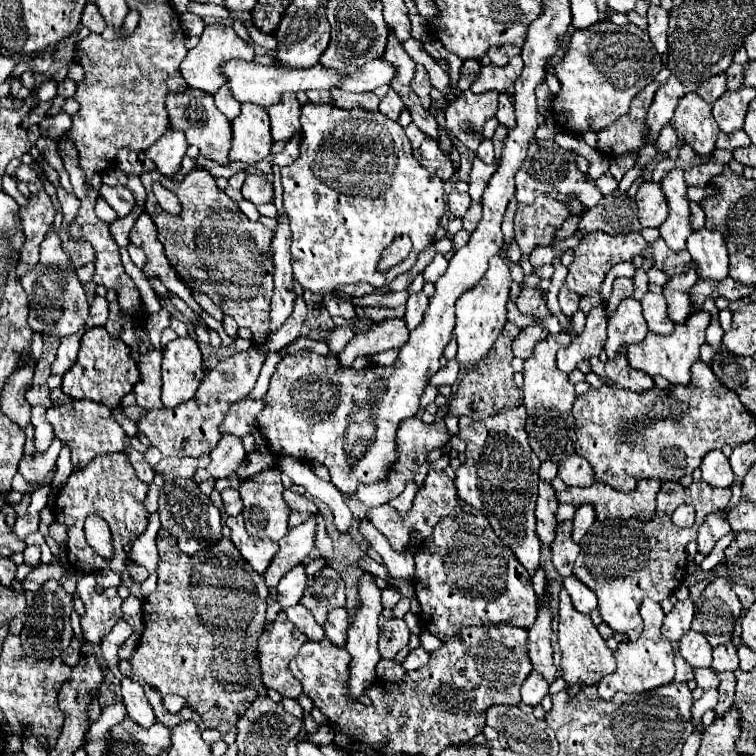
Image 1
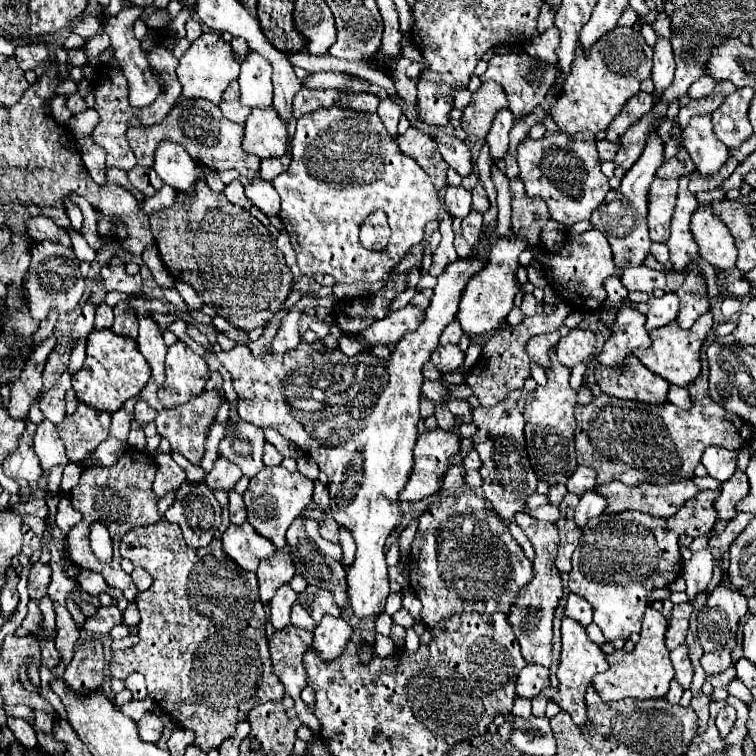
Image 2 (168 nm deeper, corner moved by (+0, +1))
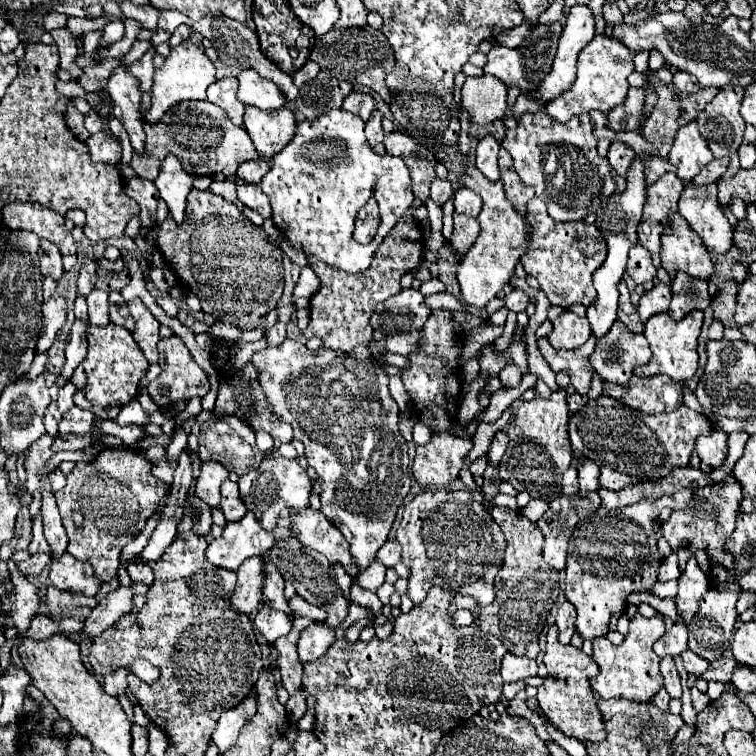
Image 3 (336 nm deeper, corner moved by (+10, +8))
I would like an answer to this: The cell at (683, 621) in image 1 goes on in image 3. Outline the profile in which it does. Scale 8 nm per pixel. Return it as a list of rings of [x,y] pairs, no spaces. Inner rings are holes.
[[[678,616],[676,622],[672,624],[672,628],[670,628],[662,638],[656,640],[656,644],[654,644],[654,652],[656,652],[660,658],[666,656],[666,654],[670,654],[670,656],[678,656],[678,654],[682,654],[682,652],[688,648],[688,646],[686,646],[686,640],[688,640],[686,624],[684,624],[682,618]]]

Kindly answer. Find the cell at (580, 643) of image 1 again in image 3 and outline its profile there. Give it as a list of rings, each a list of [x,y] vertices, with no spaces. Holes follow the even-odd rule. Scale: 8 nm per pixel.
[[[552,624],[546,638],[546,654],[544,664],[548,668],[548,676],[544,678],[542,686],[538,688],[538,706],[544,712],[544,716],[566,736],[574,736],[582,742],[602,742],[606,738],[602,716],[596,708],[596,700],[592,694],[592,688],[588,684],[590,676],[598,674],[598,664],[592,656],[584,654],[580,648],[574,648],[572,644],[564,646],[558,640],[558,626]]]

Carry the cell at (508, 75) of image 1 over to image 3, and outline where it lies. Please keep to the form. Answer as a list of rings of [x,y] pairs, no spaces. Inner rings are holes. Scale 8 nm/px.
[[[560,22],[548,24],[548,26],[534,26],[532,30],[532,38],[518,46],[518,48],[506,48],[506,46],[494,46],[488,52],[488,62],[482,68],[486,74],[492,74],[496,78],[500,78],[508,88],[518,88],[522,94],[530,94],[534,92],[534,88],[538,88],[538,84],[542,84],[544,76],[550,72],[554,56],[556,56],[556,48],[558,48],[558,38],[560,38],[562,26]]]

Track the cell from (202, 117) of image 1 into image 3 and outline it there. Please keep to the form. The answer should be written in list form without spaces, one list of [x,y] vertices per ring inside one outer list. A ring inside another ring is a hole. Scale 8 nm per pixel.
[[[184,100],[170,108],[160,120],[160,124],[144,124],[146,132],[146,152],[134,152],[130,166],[140,178],[154,180],[158,168],[168,152],[172,152],[192,176],[212,176],[216,172],[226,174],[228,178],[236,174],[236,168],[246,160],[264,160],[250,142],[244,128],[234,126],[226,112],[210,102]]]

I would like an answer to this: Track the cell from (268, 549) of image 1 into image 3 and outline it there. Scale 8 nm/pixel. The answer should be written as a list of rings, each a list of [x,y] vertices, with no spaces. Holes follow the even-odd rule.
[[[246,512],[238,522],[228,522],[220,538],[214,538],[206,548],[206,560],[214,566],[236,570],[246,558],[262,556],[274,544],[272,532],[260,528],[256,516]]]

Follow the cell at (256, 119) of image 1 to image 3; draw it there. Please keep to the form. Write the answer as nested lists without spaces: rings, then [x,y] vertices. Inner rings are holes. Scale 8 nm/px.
[[[248,106],[244,114],[244,128],[254,148],[258,150],[258,154],[262,154],[268,160],[292,140],[296,130],[294,126],[296,126],[294,114],[286,106],[274,112]]]

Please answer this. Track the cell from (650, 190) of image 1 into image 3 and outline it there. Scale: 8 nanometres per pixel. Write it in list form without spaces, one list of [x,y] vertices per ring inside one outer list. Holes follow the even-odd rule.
[[[674,172],[664,174],[660,180],[648,186],[644,216],[638,224],[638,242],[650,250],[660,252],[660,234],[668,222],[670,212],[676,210],[678,198],[684,190],[682,180],[674,176]]]

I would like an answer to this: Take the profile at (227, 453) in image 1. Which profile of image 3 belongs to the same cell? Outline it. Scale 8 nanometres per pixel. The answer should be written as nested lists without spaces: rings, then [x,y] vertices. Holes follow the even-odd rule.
[[[214,460],[202,462],[202,472],[196,480],[196,494],[206,500],[208,506],[218,506],[220,504],[220,484],[228,478],[226,468]]]

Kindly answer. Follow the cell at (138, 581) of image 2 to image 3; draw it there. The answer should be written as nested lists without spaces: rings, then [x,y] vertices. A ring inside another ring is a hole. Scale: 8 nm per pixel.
[[[130,564],[128,566],[128,574],[130,574],[130,578],[132,578],[132,582],[142,582],[142,584],[150,584],[152,582],[152,578],[154,578],[154,574],[152,574],[152,570],[148,568],[148,566],[138,566],[138,564]]]

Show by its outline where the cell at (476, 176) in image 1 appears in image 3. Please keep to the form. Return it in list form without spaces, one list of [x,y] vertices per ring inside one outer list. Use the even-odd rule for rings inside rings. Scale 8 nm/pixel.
[[[460,188],[454,194],[454,208],[460,214],[468,214],[468,216],[478,216],[478,212],[482,210],[482,198],[476,192],[470,192],[468,188]]]

